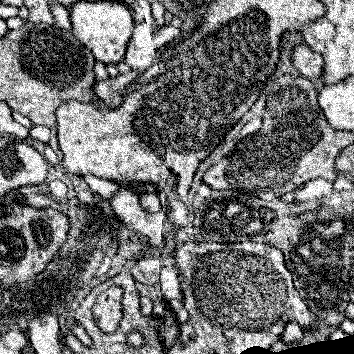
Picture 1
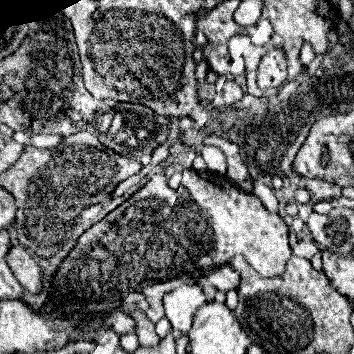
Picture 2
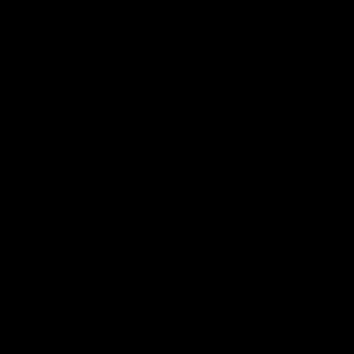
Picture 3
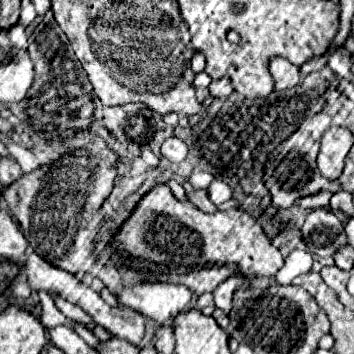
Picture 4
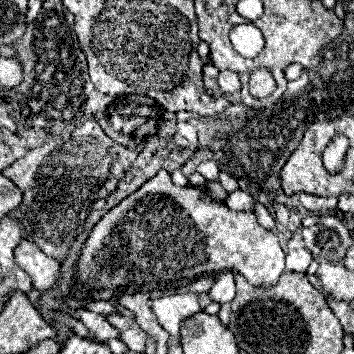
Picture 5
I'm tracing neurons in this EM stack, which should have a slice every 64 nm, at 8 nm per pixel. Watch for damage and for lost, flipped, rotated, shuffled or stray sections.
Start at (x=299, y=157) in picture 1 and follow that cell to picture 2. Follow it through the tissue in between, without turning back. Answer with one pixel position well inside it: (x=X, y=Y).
(x=52, y=187)

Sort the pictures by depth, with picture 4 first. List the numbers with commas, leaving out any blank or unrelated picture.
4, 5, 2, 1

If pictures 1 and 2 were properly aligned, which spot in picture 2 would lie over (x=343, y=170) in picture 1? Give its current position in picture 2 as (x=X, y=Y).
(x=9, y=146)

